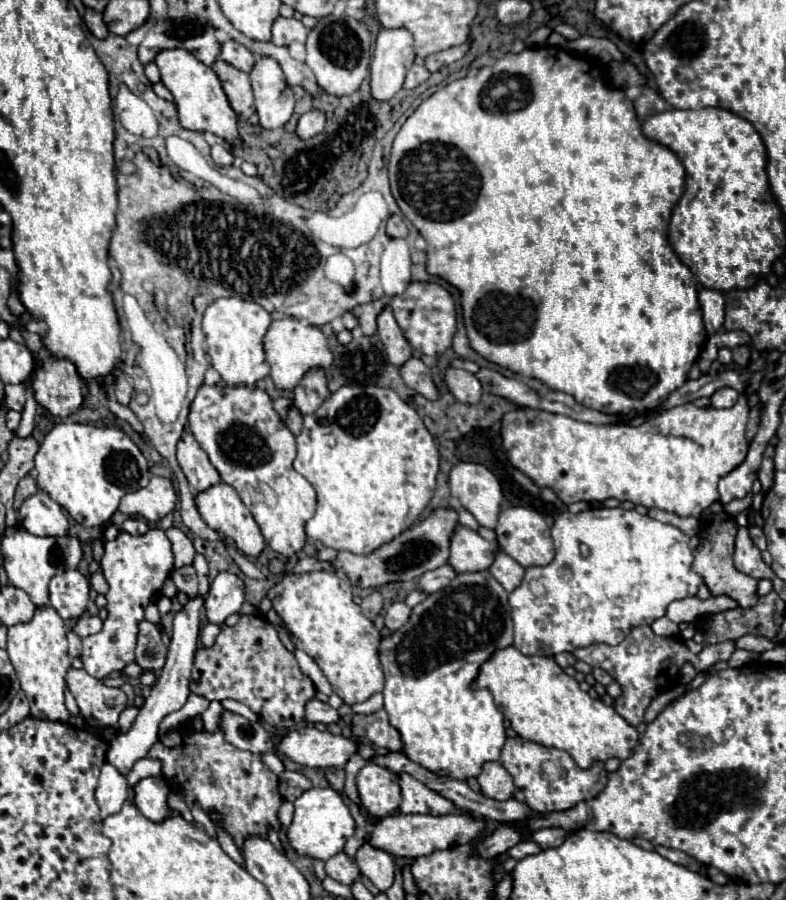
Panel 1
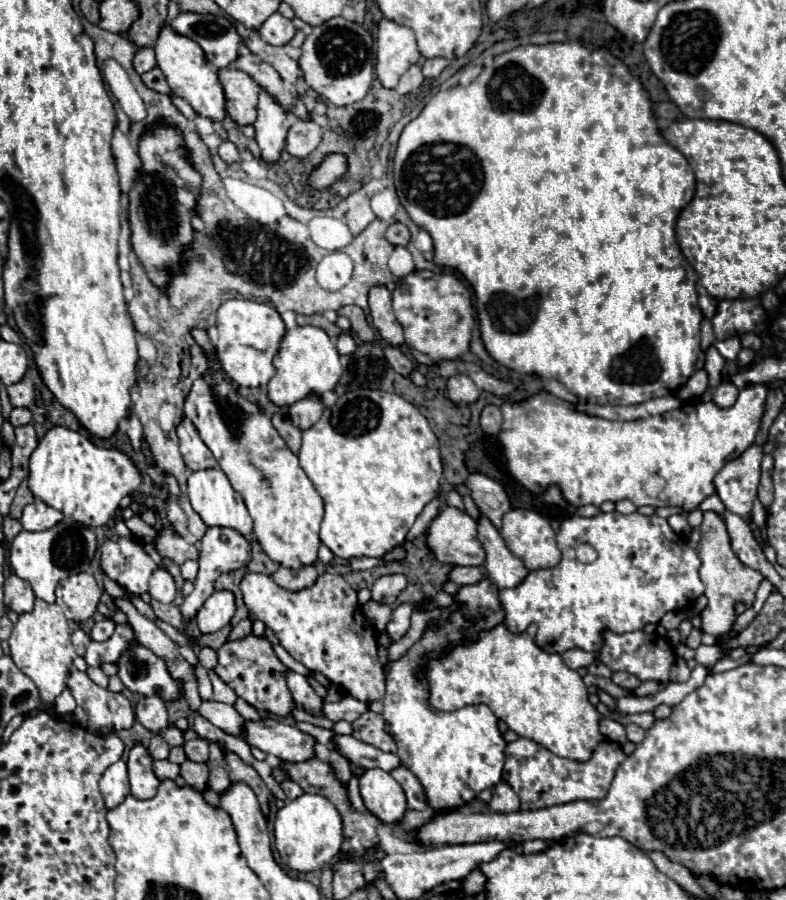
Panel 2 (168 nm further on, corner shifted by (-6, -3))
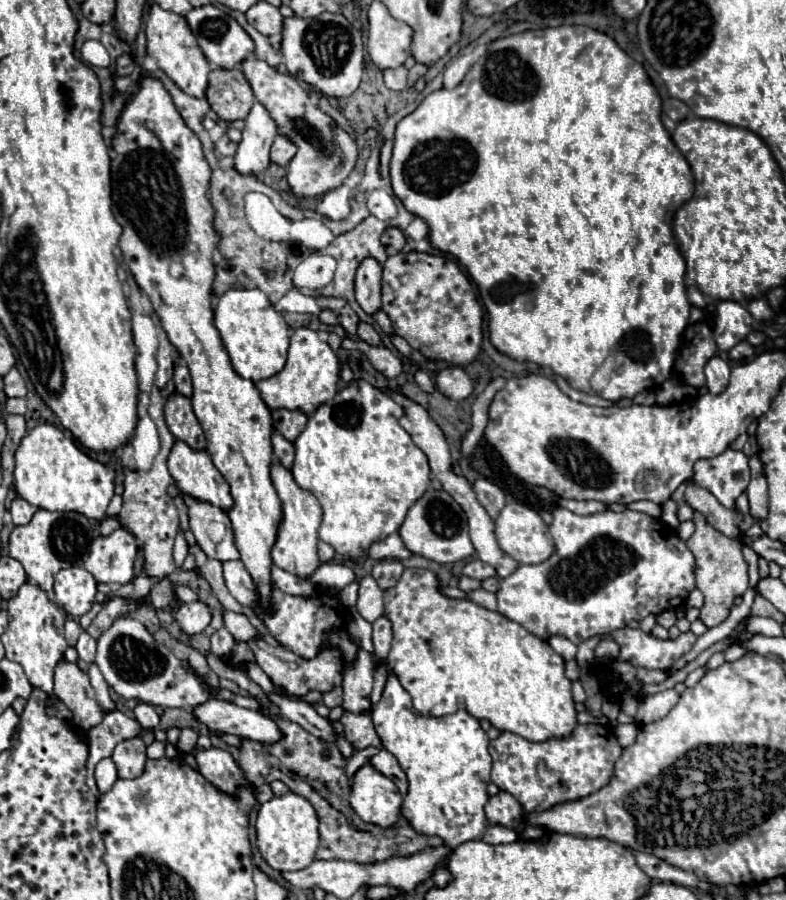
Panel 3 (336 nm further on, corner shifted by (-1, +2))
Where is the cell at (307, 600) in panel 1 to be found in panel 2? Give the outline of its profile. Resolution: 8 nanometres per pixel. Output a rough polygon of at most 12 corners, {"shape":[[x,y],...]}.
{"shape":[[322,572],[284,590],[246,574],[244,604],[292,658],[360,702],[386,674],[356,590]]}

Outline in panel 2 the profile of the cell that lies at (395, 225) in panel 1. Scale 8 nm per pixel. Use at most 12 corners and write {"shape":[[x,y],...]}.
{"shape":[[400,222],[390,224],[386,240],[392,246],[406,246],[410,230]]}

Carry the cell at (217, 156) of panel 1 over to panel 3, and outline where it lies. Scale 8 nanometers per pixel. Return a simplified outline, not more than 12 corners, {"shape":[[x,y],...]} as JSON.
{"shape":[[223,135],[215,149],[219,155],[233,155],[237,143]]}

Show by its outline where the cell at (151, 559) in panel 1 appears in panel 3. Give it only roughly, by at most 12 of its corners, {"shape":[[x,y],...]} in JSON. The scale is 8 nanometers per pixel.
{"shape":[[117,529],[97,537],[85,569],[97,583],[135,577],[137,541]]}

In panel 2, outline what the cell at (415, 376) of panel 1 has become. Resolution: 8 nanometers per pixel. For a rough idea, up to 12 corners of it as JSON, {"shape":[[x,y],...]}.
{"shape":[[384,346],[388,364],[404,378],[416,370],[412,358],[400,348]]}

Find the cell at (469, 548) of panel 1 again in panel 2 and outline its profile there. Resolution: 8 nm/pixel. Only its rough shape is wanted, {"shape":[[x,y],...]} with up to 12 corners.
{"shape":[[444,508],[426,538],[440,562],[482,566],[476,522]]}

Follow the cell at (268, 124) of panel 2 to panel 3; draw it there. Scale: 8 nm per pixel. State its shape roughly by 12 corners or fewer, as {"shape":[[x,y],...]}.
{"shape":[[261,103],[245,117],[235,153],[241,175],[269,167],[275,123]]}

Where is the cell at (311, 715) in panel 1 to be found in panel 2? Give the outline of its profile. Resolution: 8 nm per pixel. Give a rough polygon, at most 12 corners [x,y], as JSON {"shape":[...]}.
{"shape":[[288,670],[288,688],[308,714],[322,716],[324,700],[304,676]]}

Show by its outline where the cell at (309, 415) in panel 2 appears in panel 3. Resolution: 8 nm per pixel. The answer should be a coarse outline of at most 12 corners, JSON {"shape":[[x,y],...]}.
{"shape":[[273,411],[273,425],[287,441],[295,441],[307,425],[303,411]]}

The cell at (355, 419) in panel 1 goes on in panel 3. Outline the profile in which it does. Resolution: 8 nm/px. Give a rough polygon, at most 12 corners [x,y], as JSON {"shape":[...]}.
{"shape":[[363,379],[295,439],[319,537],[365,557],[427,491],[403,409]]}

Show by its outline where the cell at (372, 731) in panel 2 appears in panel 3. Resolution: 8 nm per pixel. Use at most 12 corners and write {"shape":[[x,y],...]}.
{"shape":[[343,713],[353,749],[381,747],[369,713]]}

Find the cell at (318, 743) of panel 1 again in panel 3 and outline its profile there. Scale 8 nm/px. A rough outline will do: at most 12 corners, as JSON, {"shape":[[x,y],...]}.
{"shape":[[211,697],[191,715],[217,733],[275,743],[279,727],[261,711]]}

